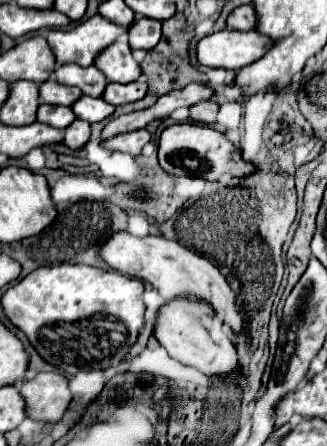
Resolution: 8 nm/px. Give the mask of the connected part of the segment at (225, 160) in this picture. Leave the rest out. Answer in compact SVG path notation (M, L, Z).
M178 123L170 125L162 131L160 143L158 143L158 161L164 171L174 173L174 175L196 175L204 177L208 181L216 181L222 175L232 175L232 177L242 177L254 167L240 157L240 153L234 149L234 145L218 131L198 125L198 123Z

